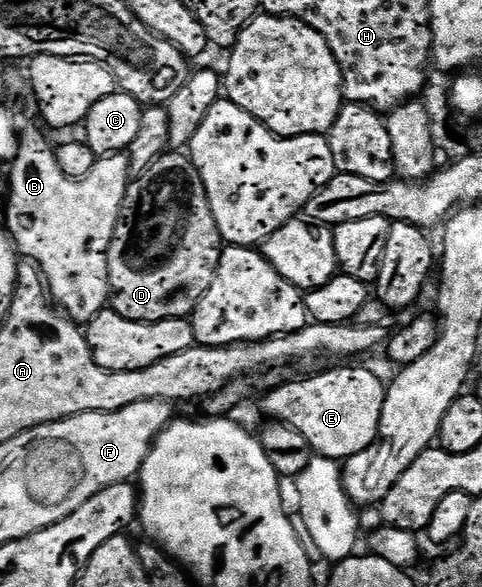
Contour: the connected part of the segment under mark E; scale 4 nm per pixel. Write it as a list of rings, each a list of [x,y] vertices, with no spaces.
[[[334,368],[272,389],[263,398],[262,408],[271,421],[300,430],[317,455],[345,462],[377,440],[386,390],[384,380],[382,384],[381,378],[366,368]]]

